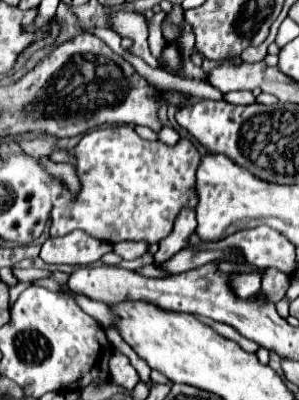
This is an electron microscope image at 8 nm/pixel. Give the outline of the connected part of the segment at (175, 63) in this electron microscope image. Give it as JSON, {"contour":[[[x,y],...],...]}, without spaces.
{"contour":[[[167,45],[163,49],[163,67],[173,67],[173,69],[179,67],[179,51],[175,45]]]}

